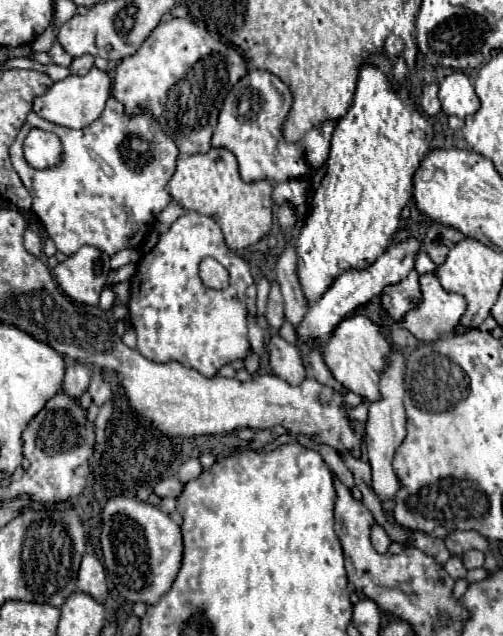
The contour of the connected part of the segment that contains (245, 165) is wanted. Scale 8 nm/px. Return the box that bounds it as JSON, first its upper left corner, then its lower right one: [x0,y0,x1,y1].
[213,70,311,184]

